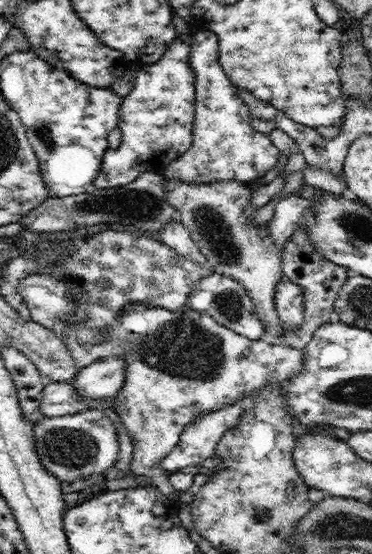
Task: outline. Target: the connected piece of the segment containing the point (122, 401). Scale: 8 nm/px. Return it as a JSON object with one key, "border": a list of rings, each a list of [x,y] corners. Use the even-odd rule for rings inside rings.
{"border":[[[49,273],[28,275],[20,281],[18,290],[30,310],[31,319],[35,323],[54,330],[55,335],[61,338],[61,342],[69,350],[71,359],[77,362],[79,369],[108,357],[123,356],[125,358],[125,383],[115,396],[114,411],[132,440],[133,460],[130,470],[135,476],[148,477],[152,480],[152,484],[169,498],[178,499],[180,492],[171,485],[167,475],[157,466],[166,457],[165,455],[169,455],[178,445],[185,425],[197,421],[197,417],[201,417],[203,413],[219,411],[227,405],[233,405],[235,401],[248,401],[253,398],[252,393],[258,389],[264,388],[267,384],[281,384],[290,377],[299,375],[303,369],[302,349],[295,349],[291,345],[283,345],[267,338],[249,339],[217,323],[207,313],[195,311],[189,307],[173,311],[155,305],[135,303],[135,305],[129,305],[117,317],[118,325],[96,329],[82,321],[68,322],[68,313],[78,305],[71,290]]]}

